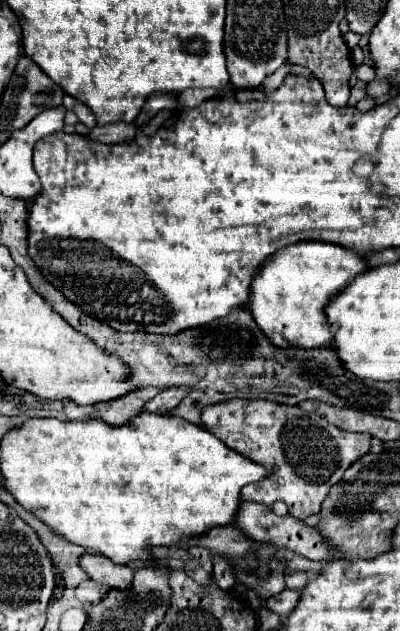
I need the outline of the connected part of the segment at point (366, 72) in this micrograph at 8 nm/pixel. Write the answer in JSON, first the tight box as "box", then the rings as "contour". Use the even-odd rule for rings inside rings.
{"box":[355,64,377,82],"contour":[[[361,64],[361,66],[355,66],[355,76],[363,82],[371,82],[377,76],[377,70],[373,64]]]}

